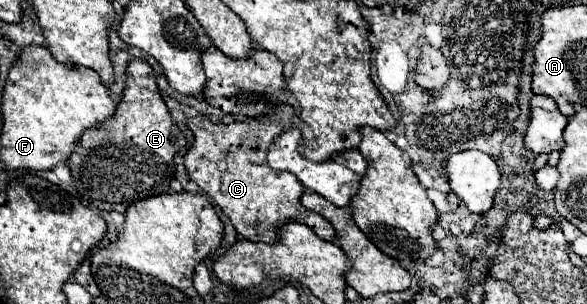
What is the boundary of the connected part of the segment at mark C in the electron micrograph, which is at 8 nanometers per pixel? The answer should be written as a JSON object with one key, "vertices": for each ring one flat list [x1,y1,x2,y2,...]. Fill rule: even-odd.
{"vertices":[[274,105,268,113,252,119,234,121,230,125,212,123,208,119,188,119,186,125,194,133,194,143,184,153,184,165,190,179,224,211,238,235,248,241,272,243,276,229,288,221,306,223,310,215,310,227,326,241,334,241,334,227,314,211,300,205,304,187,297,177,288,172,274,171,266,165,266,149,280,131,292,127,294,107]]}

